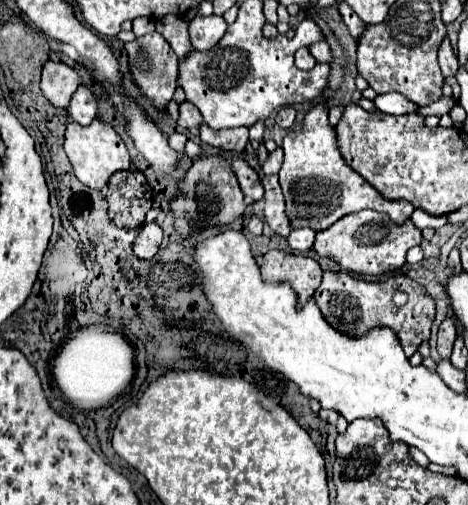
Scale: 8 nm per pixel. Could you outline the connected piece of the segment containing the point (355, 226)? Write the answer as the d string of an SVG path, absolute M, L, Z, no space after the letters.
M362 210L356 214L344 216L338 222L334 222L330 228L318 232L314 250L320 256L332 258L346 270L376 276L376 274L400 268L406 262L408 248L420 244L420 240L422 240L422 232L414 226L410 218L402 224L396 224L388 214Z

